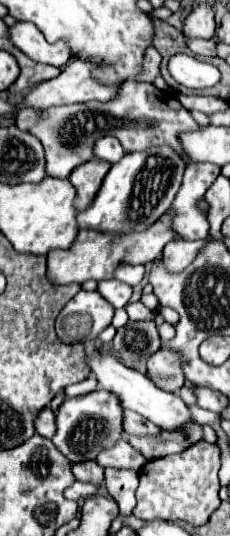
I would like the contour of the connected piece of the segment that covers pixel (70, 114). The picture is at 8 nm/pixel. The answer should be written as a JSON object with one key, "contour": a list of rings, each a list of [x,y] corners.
{"contour":[[[127,79],[119,89],[119,95],[107,103],[87,101],[49,109],[23,107],[17,115],[17,127],[35,135],[43,143],[47,157],[47,175],[69,177],[75,167],[87,163],[93,157],[93,145],[103,135],[117,137],[127,153],[143,151],[151,145],[163,143],[169,143],[177,153],[183,153],[177,141],[179,133],[193,131],[199,125],[193,121],[189,111],[183,109],[177,97],[157,89],[153,83],[137,83],[133,79]]]}

